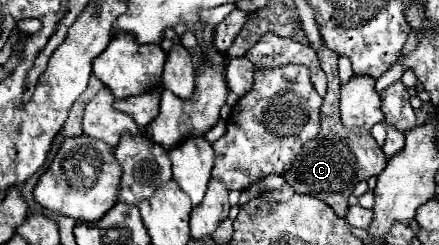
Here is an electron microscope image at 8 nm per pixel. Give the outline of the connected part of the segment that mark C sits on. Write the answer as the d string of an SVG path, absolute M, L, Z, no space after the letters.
M324 44L316 50L322 70L328 76L328 92L324 96L324 104L320 110L320 132L316 138L308 140L304 144L300 156L296 156L292 168L288 172L282 172L282 178L286 184L294 188L296 194L310 194L326 202L336 214L342 214L342 200L348 196L356 180L364 180L368 176L378 176L386 168L386 156L382 148L376 144L376 140L370 136L370 132L352 132L344 128L340 122L340 80L338 80L338 54L326 48Z

